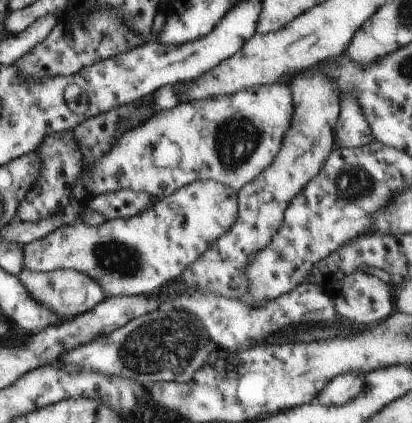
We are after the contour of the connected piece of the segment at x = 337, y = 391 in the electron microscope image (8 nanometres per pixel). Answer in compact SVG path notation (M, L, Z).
M348 373L348 375L334 375L316 398L319 405L344 405L354 399L362 390L366 373Z

